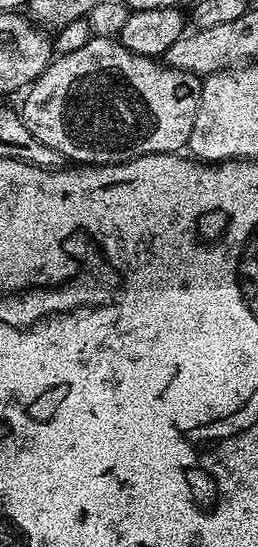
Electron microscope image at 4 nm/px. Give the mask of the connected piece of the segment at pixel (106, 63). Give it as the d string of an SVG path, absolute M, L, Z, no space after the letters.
M92 37L86 45L83 45L82 49L77 49L66 55L57 54L53 58L52 62L48 64L48 68L37 77L31 87L27 88L26 94L23 96L23 98L25 97L24 108L19 108L18 114L21 121L26 125L26 129L30 129L30 133L34 133L34 137L38 141L42 141L42 145L54 149L66 161L72 162L73 159L73 164L76 165L128 163L138 157L170 155L183 152L187 148L190 129L194 129L194 113L198 113L201 82L202 79L199 75L191 75L185 71L179 71L169 67L163 61L157 61L155 58L146 55L130 53L130 49L126 49L116 39L97 39Z

